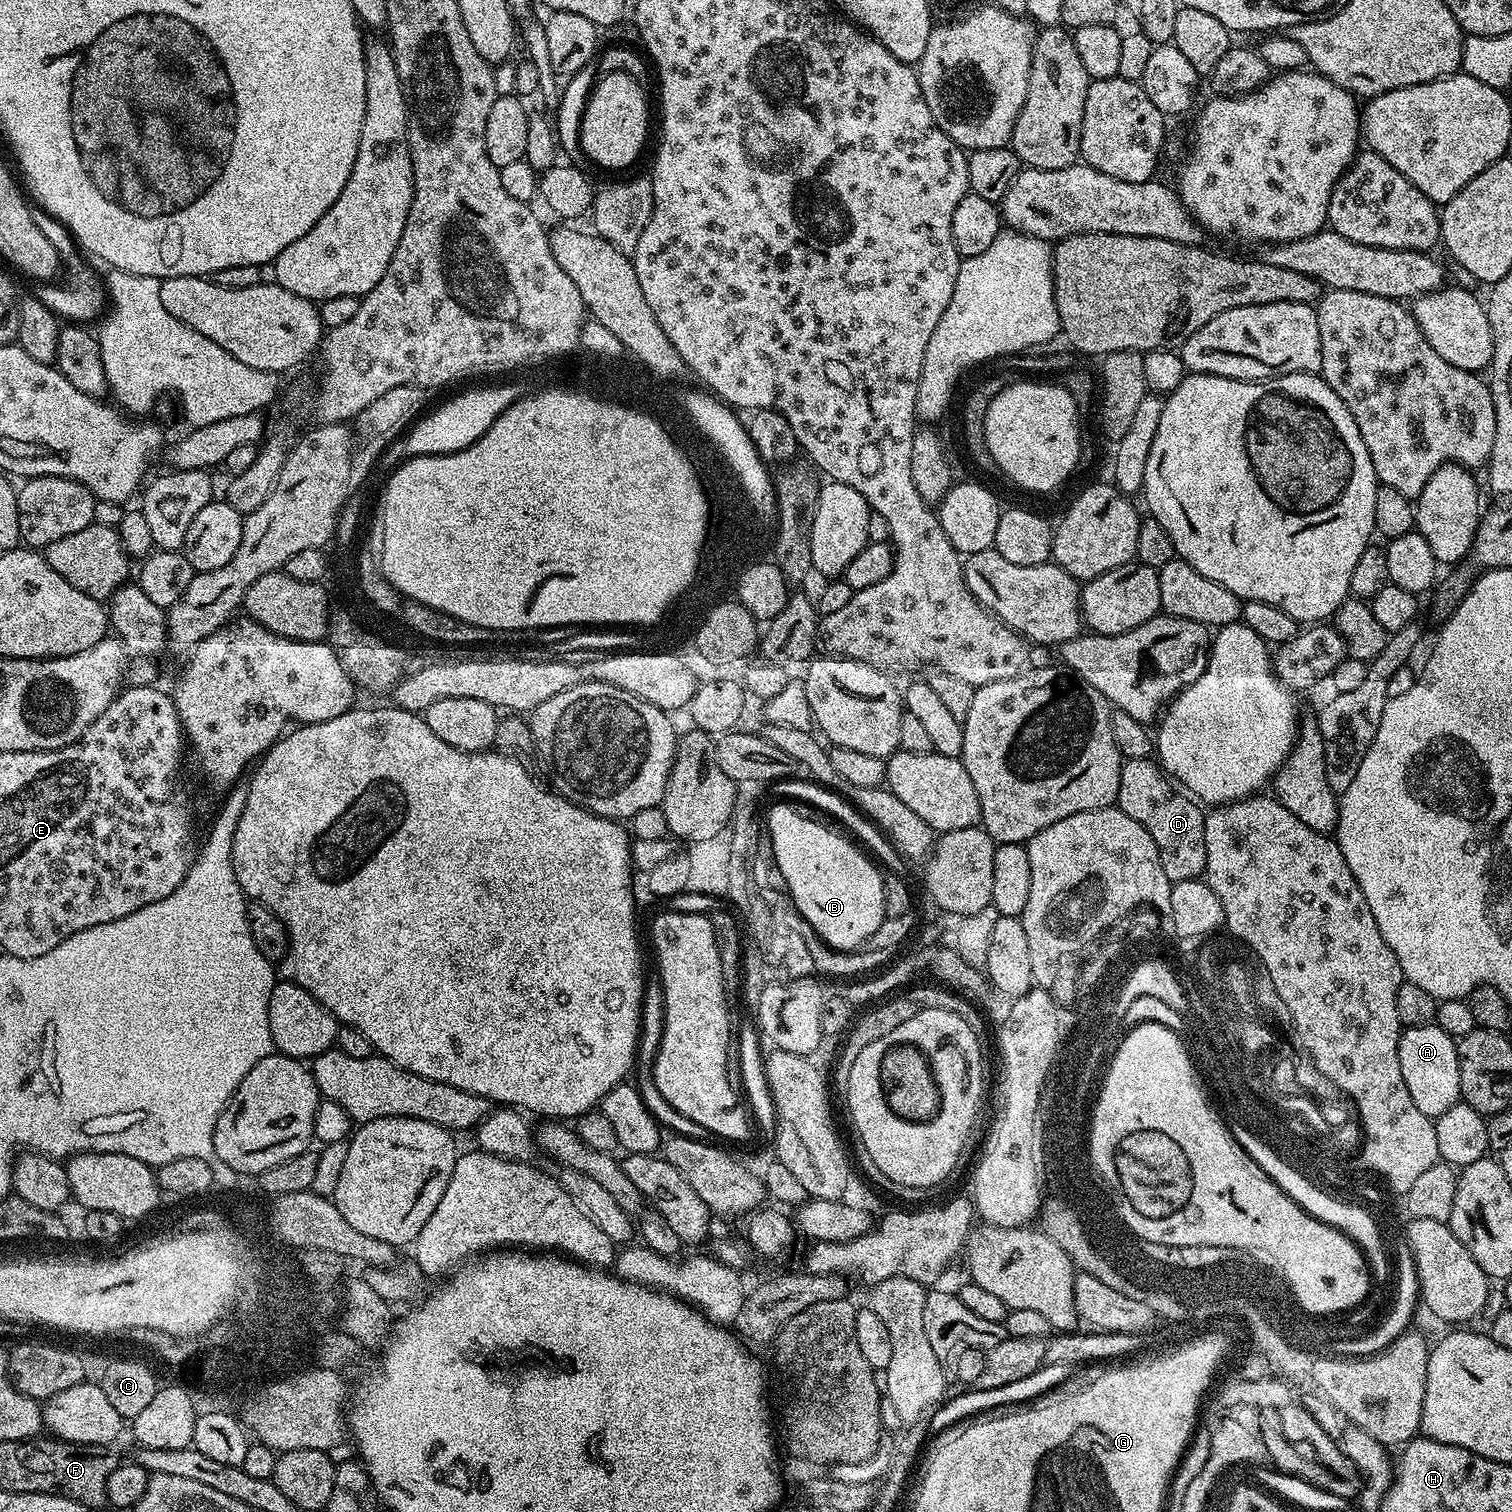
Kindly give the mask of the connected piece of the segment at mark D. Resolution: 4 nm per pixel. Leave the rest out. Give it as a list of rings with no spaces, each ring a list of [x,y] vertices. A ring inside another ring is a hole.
[[[1155,759],[1124,760],[1121,763],[1115,807],[1134,818],[1134,822],[1138,822],[1148,831],[1150,838],[1154,838],[1162,870],[1166,870],[1166,878],[1173,884],[1198,880],[1205,875],[1205,809],[1191,795],[1181,791]]]

